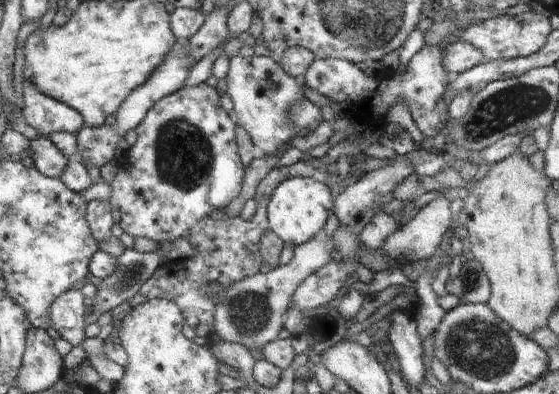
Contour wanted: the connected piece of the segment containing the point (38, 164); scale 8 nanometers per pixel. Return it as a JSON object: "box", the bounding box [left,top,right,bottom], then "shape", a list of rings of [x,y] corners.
{"box":[29,136,70,178],"shape":[[[41,136],[30,141],[29,154],[33,164],[43,176],[58,178],[63,176],[70,158],[57,150],[57,146],[49,138]]]}

